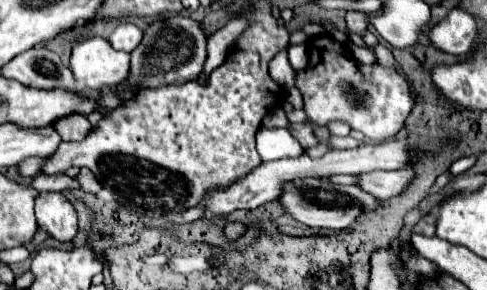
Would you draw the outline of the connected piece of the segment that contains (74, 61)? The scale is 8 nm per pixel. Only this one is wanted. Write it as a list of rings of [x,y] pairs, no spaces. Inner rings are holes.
[[[95,36],[73,46],[69,68],[79,88],[111,86],[127,78],[129,54],[113,50],[105,38]]]

